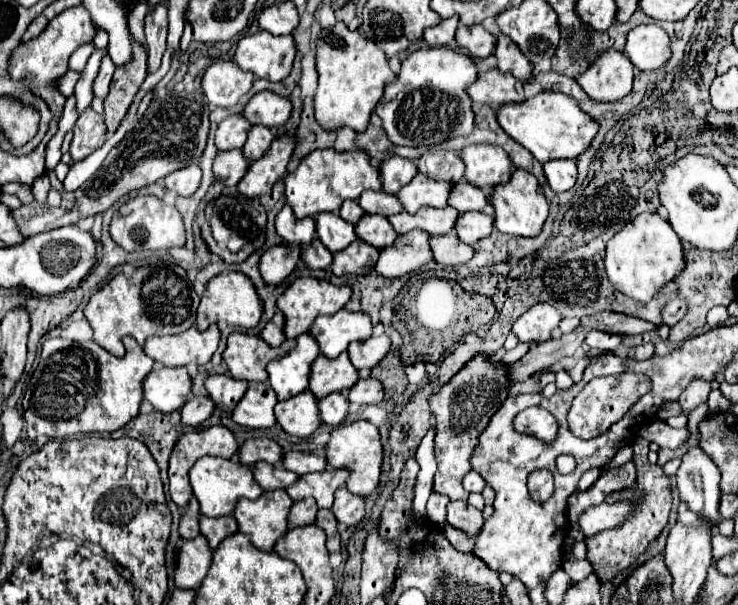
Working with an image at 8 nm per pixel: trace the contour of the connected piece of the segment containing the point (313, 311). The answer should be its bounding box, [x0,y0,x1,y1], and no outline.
[278,278,350,338]

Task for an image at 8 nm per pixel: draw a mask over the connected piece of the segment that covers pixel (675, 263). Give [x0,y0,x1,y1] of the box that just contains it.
[604,214,686,302]

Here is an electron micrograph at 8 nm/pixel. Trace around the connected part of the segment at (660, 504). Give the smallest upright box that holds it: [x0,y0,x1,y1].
[586,438,672,582]

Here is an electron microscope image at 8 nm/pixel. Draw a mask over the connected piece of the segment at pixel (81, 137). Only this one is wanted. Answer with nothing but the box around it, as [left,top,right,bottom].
[70,112,106,162]

